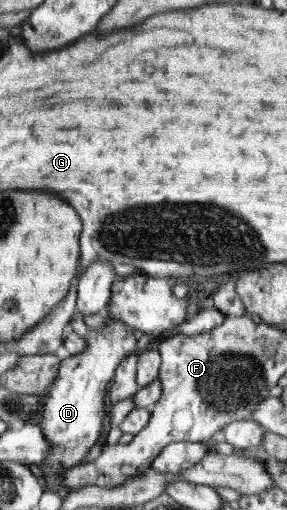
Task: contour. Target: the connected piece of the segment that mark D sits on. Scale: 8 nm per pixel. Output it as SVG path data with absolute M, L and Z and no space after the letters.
M109 317L105 327L101 331L87 329L87 349L79 355L70 355L61 361L57 377L51 385L49 397L44 399L42 412L37 422L49 439L51 452L45 458L43 466L43 479L45 487L51 493L61 493L69 490L63 484L61 471L67 471L83 461L83 457L89 453L89 449L101 439L105 433L105 421L107 419L107 403L105 393L109 387L109 381L114 379L113 373L118 369L119 363L129 354L137 351L137 343L133 339L133 329L127 327L121 321L111 320Z

